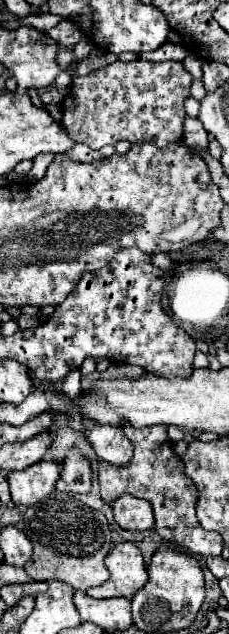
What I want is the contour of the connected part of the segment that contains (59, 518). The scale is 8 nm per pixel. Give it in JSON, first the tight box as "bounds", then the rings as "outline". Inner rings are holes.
{"bounds":[23,490,111,592],"outline":[[[53,490],[43,502],[27,508],[25,518],[23,518],[23,532],[33,544],[33,558],[23,568],[31,578],[35,578],[39,582],[61,580],[61,582],[73,586],[75,590],[85,592],[87,588],[99,586],[109,578],[109,570],[105,570],[103,560],[105,560],[105,554],[111,550],[111,530],[109,530],[109,522],[103,516],[103,512],[97,508],[91,508],[87,504],[87,500],[83,500],[81,496],[83,494]]]}

